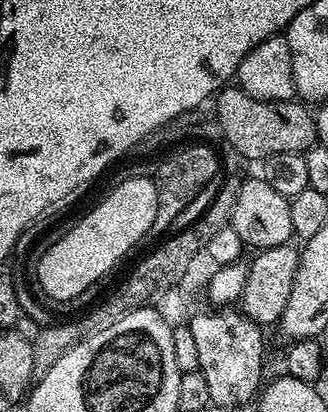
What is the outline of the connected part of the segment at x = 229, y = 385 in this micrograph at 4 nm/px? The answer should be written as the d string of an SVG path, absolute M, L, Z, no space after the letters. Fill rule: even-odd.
M215 310L213 318L205 318L205 322L209 322L211 328L201 338L197 338L197 370L205 374L209 394L241 392L245 380L256 380L262 385L265 380L264 329L239 310Z

